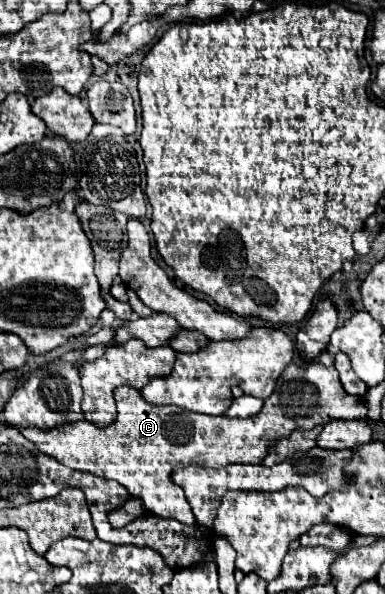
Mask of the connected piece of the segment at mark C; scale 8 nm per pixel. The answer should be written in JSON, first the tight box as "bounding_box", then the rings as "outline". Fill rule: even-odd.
{"bounding_box":[19,361,367,525],"outline":[[[317,361],[307,365],[289,363],[281,373],[281,379],[277,379],[273,393],[265,399],[263,409],[245,419],[201,415],[173,405],[153,407],[133,387],[117,387],[115,401],[117,419],[109,427],[77,421],[49,431],[35,427],[19,431],[33,441],[41,453],[55,457],[65,467],[115,479],[127,487],[133,497],[141,499],[147,511],[165,519],[177,519],[185,525],[195,519],[185,499],[185,491],[171,479],[173,469],[187,465],[225,467],[229,463],[261,463],[269,453],[269,447],[295,429],[313,429],[315,425],[325,425],[333,419],[367,419],[365,403],[359,397],[345,393],[337,379],[337,369]]]}

